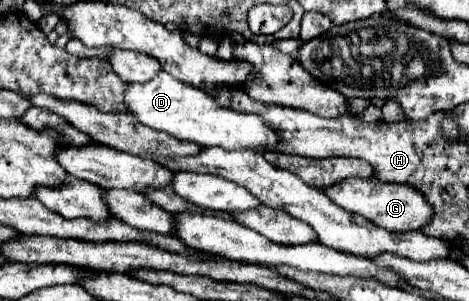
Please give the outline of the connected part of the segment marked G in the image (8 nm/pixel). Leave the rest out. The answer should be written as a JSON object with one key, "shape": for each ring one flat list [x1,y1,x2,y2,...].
{"shape":[[346,178,336,182,336,186,328,186,322,190,336,206,364,216,368,222,376,224,378,228,384,228,388,232,408,232,408,230,420,230,424,222,428,222,428,204,424,202,422,194,416,194,416,190,408,190,408,186,388,186,386,182,378,182,374,178]]}

